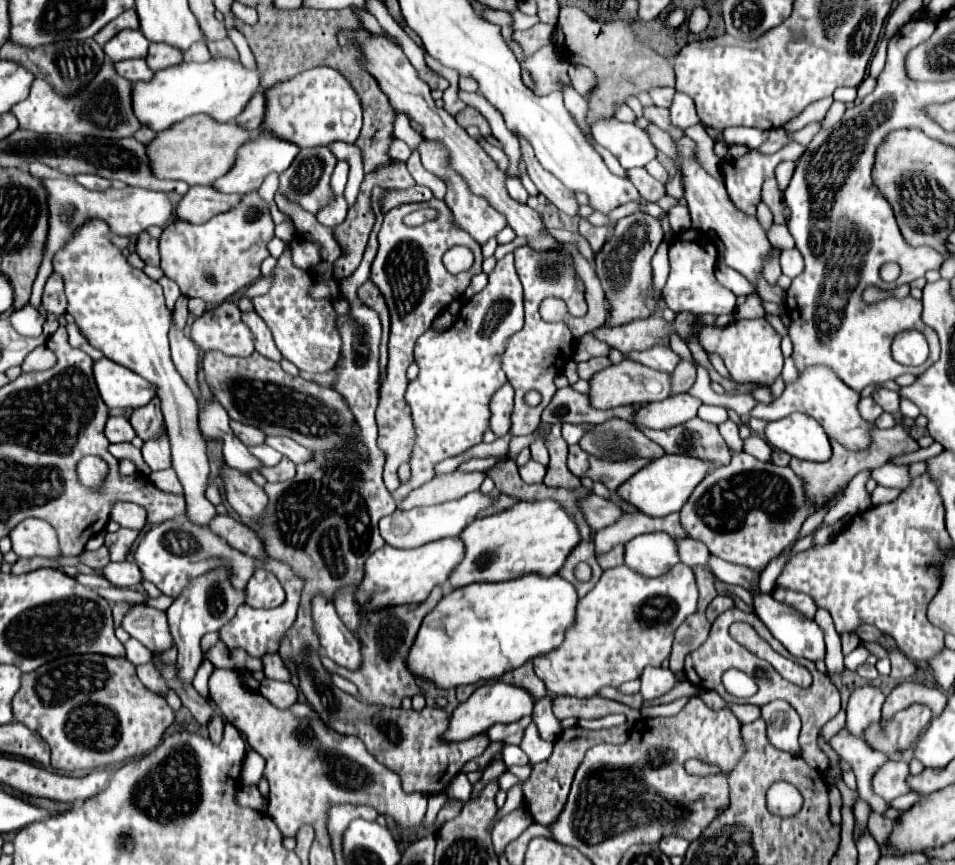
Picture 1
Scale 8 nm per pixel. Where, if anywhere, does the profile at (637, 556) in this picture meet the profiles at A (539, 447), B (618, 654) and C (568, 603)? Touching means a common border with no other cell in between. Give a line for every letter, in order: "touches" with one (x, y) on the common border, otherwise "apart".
A: apart
B: touches (650, 576)
C: apart

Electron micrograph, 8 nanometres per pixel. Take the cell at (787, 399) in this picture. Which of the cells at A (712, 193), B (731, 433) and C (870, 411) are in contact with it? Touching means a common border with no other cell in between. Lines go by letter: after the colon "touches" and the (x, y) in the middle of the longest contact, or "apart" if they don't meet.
A: apart
B: apart
C: touches (860, 415)

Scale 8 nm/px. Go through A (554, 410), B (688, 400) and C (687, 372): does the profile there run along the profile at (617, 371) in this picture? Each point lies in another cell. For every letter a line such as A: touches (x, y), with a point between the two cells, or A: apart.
A: touches (608, 408)
B: touches (653, 402)
C: touches (670, 384)

